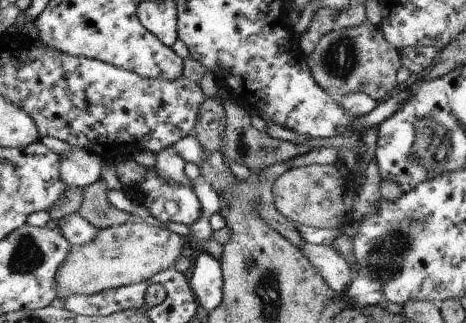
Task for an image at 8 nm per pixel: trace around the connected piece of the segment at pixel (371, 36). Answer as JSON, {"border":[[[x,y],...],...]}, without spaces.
{"border":[[[369,21],[359,27],[336,27],[329,31],[319,39],[313,52],[308,55],[308,61],[315,81],[336,102],[349,93],[365,93],[377,102],[383,101],[383,95],[397,89],[397,69],[402,67],[400,50],[387,43],[380,25]]]}

